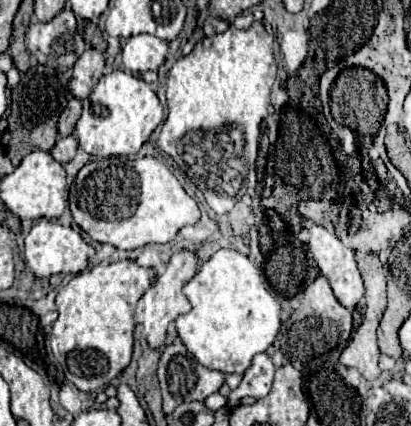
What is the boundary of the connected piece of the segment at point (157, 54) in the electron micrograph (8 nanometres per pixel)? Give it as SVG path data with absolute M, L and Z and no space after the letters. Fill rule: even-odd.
M140 33L130 37L122 47L122 63L132 73L144 73L150 69L156 71L164 63L166 53L168 53L166 41L148 33Z

